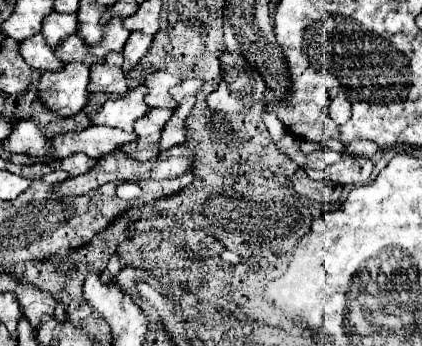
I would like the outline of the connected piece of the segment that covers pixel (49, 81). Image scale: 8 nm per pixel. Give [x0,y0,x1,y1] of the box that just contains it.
[38,63,88,117]

